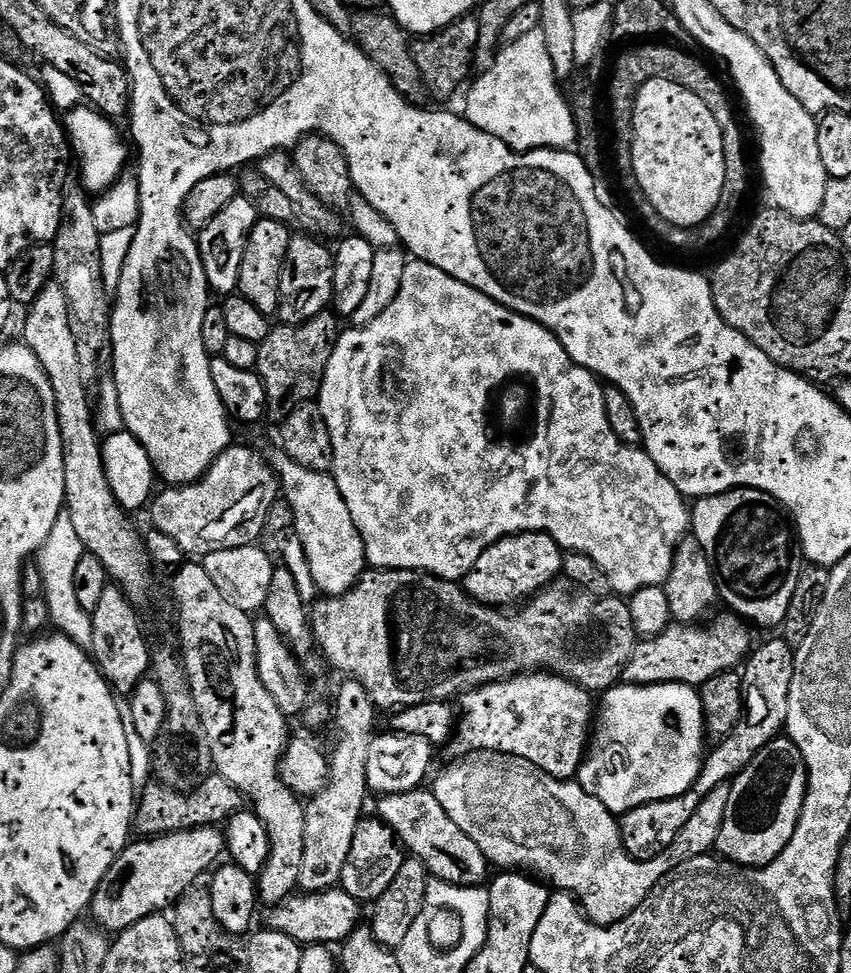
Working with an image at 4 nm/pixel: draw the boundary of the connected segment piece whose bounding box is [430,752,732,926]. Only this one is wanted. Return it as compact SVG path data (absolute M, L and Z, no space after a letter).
M470 752L459 757L440 777L430 791L442 802L442 810L454 818L454 822L465 834L478 842L478 850L486 854L489 865L500 870L519 870L539 878L543 883L562 892L571 892L585 916L593 924L610 925L625 920L658 886L666 874L682 866L690 858L709 855L720 837L722 822L726 818L726 805L730 802L731 783L716 787L698 806L694 818L682 826L678 838L662 854L649 860L636 860L624 849L619 819L598 802L575 779L559 780L546 770L526 762L526 758L505 752Z

